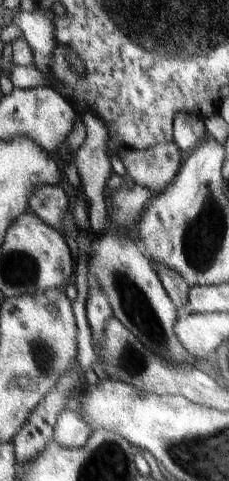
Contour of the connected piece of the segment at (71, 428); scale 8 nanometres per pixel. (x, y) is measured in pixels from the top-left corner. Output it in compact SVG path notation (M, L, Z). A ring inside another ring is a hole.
M73 406L61 411L54 428L54 441L68 449L81 448L89 436L90 426L78 415Z

